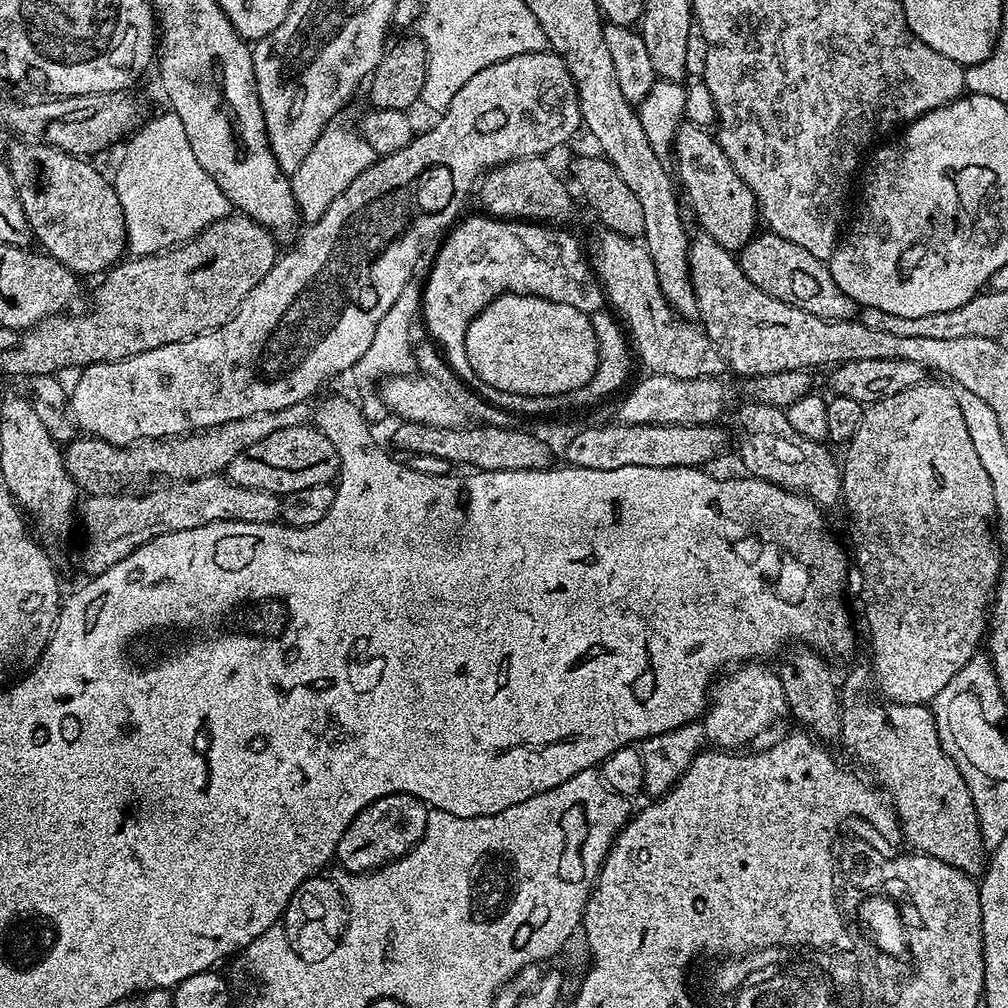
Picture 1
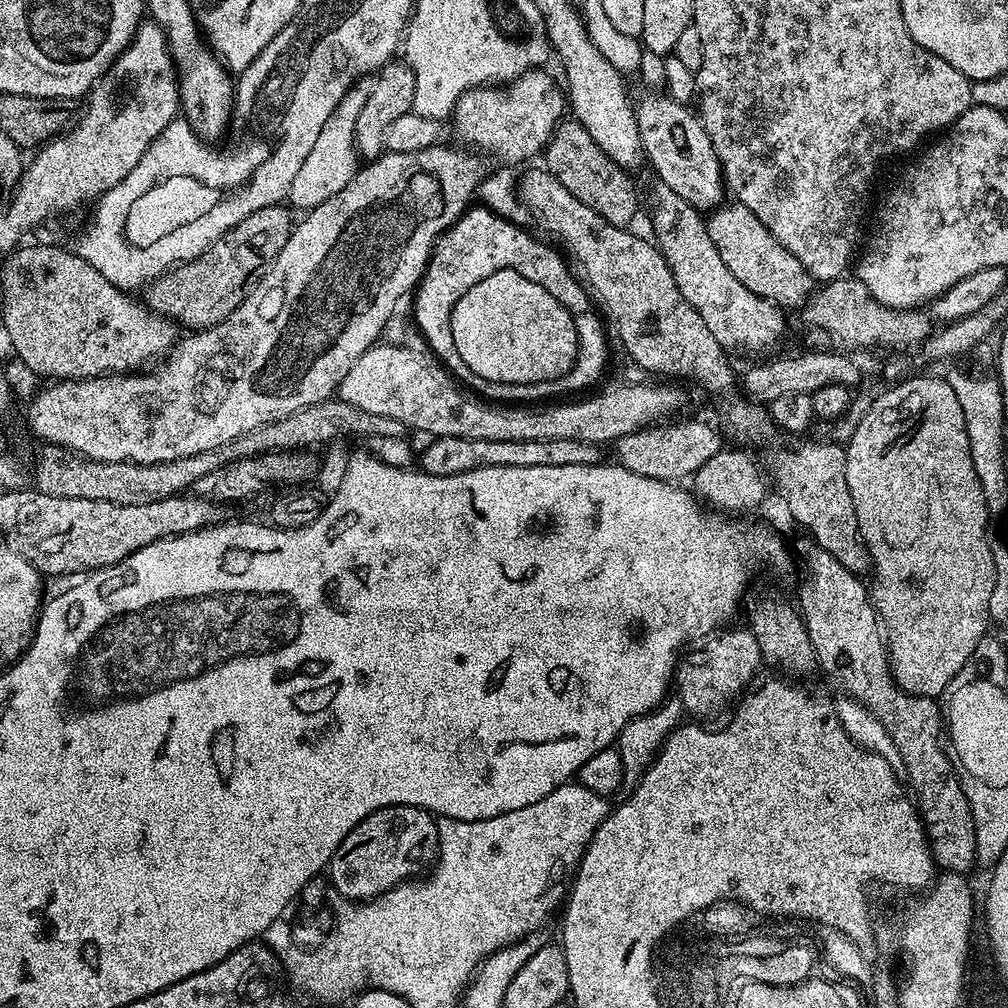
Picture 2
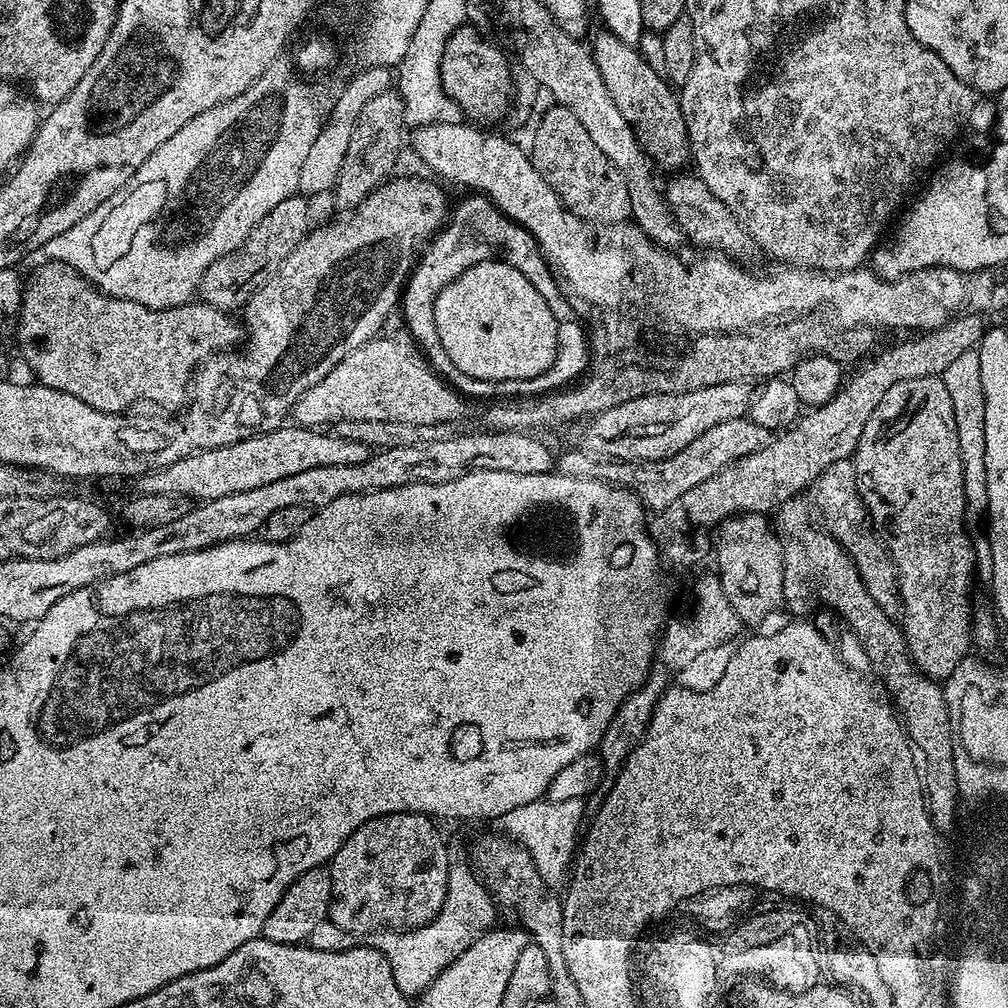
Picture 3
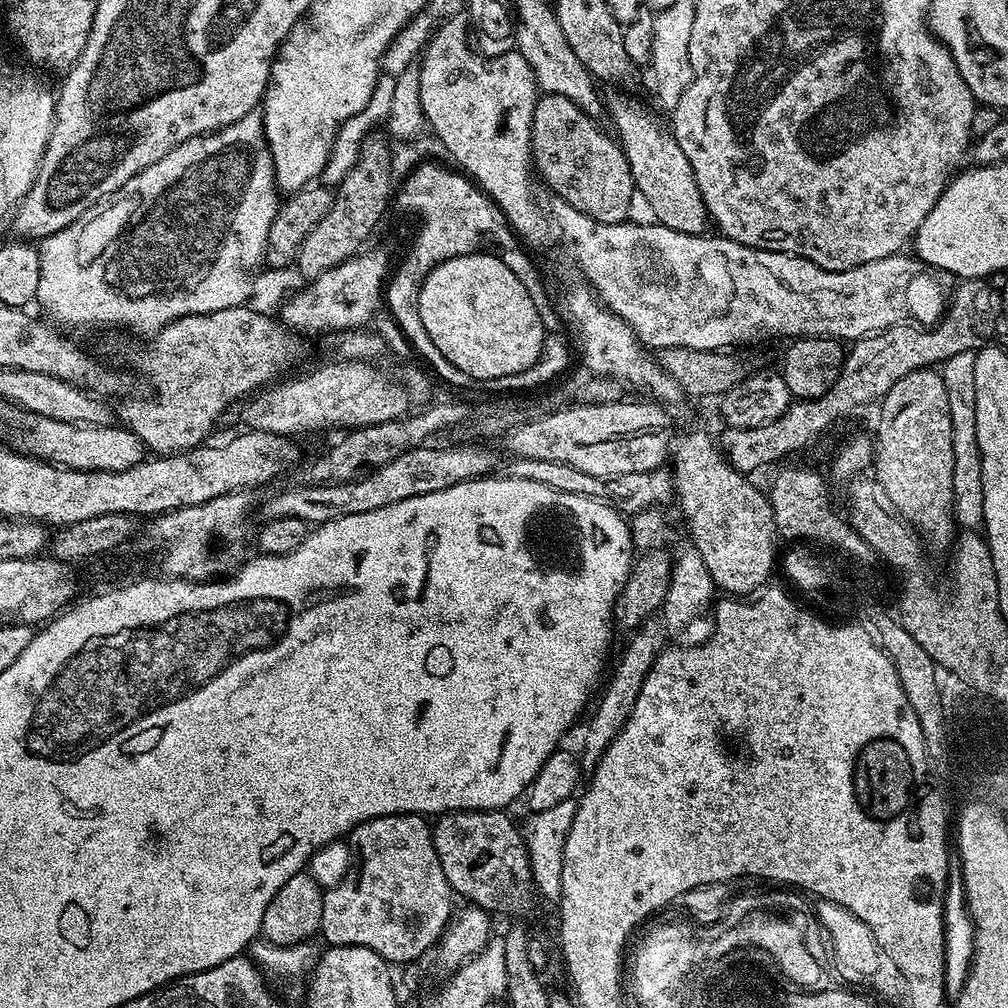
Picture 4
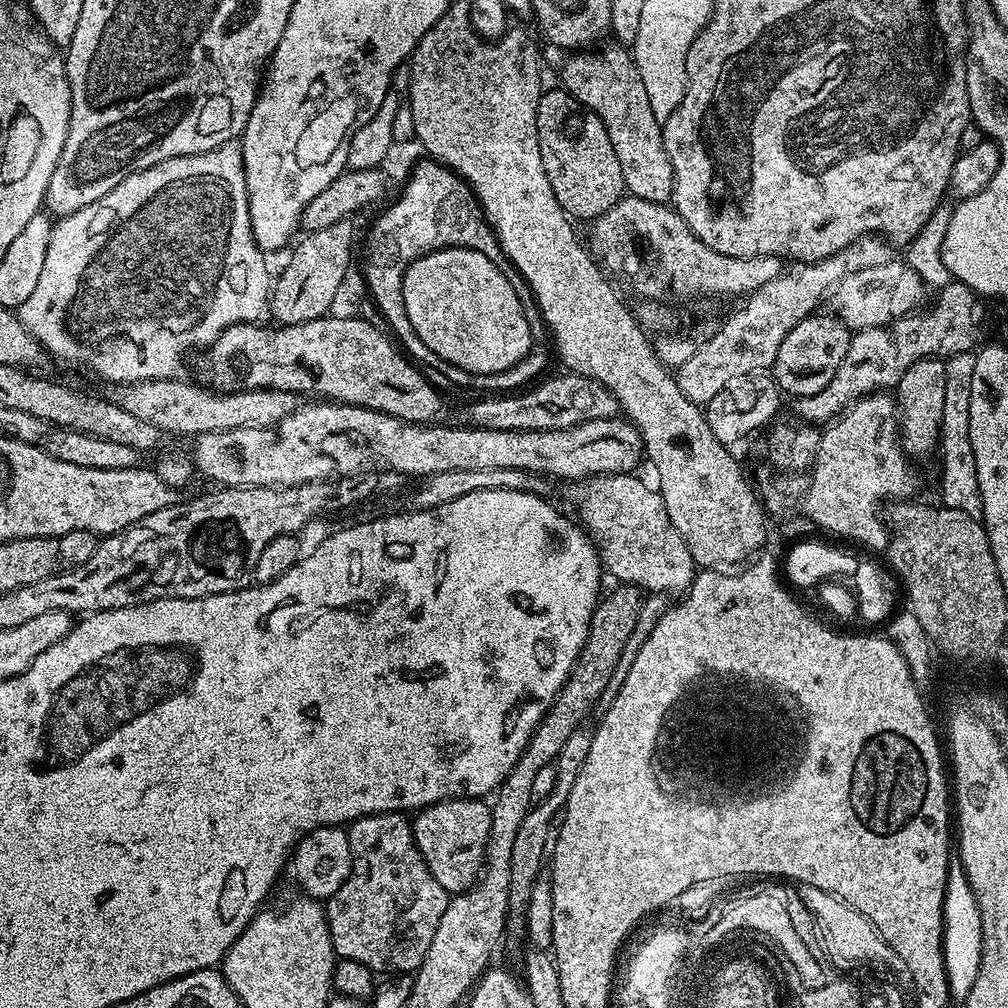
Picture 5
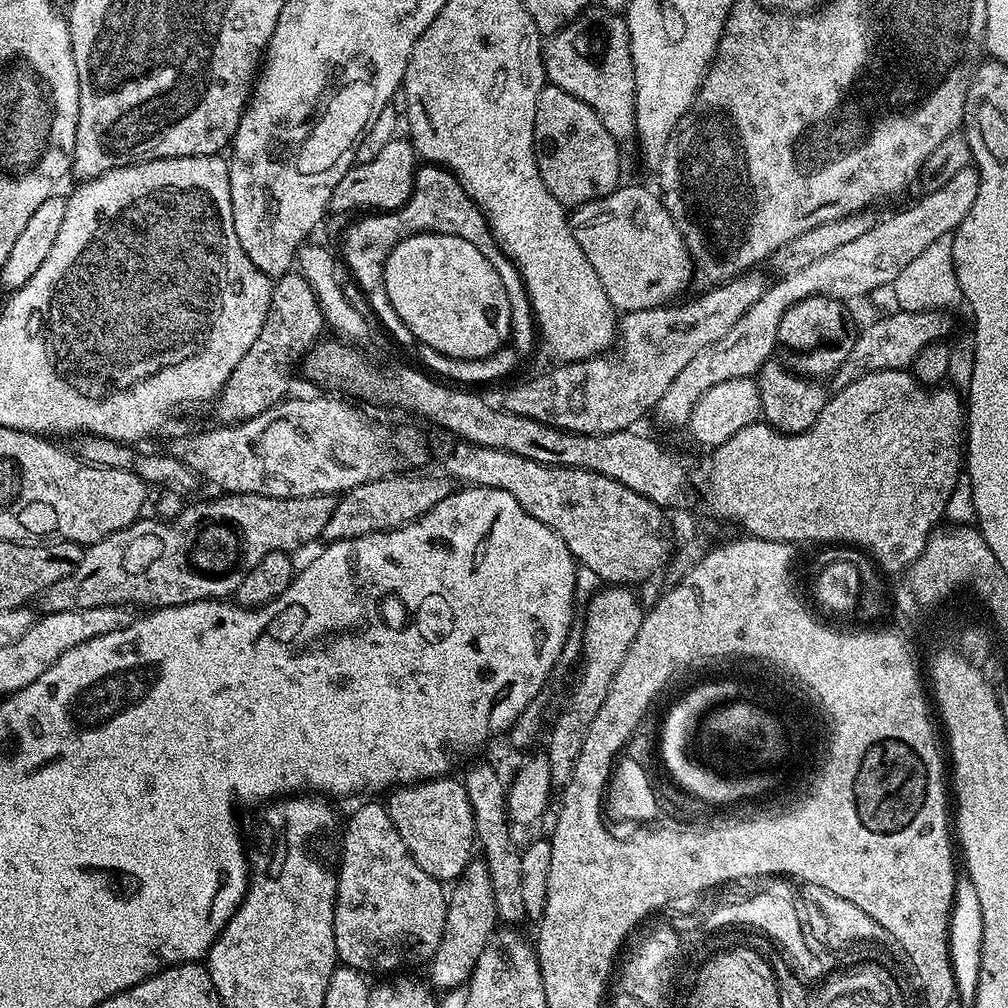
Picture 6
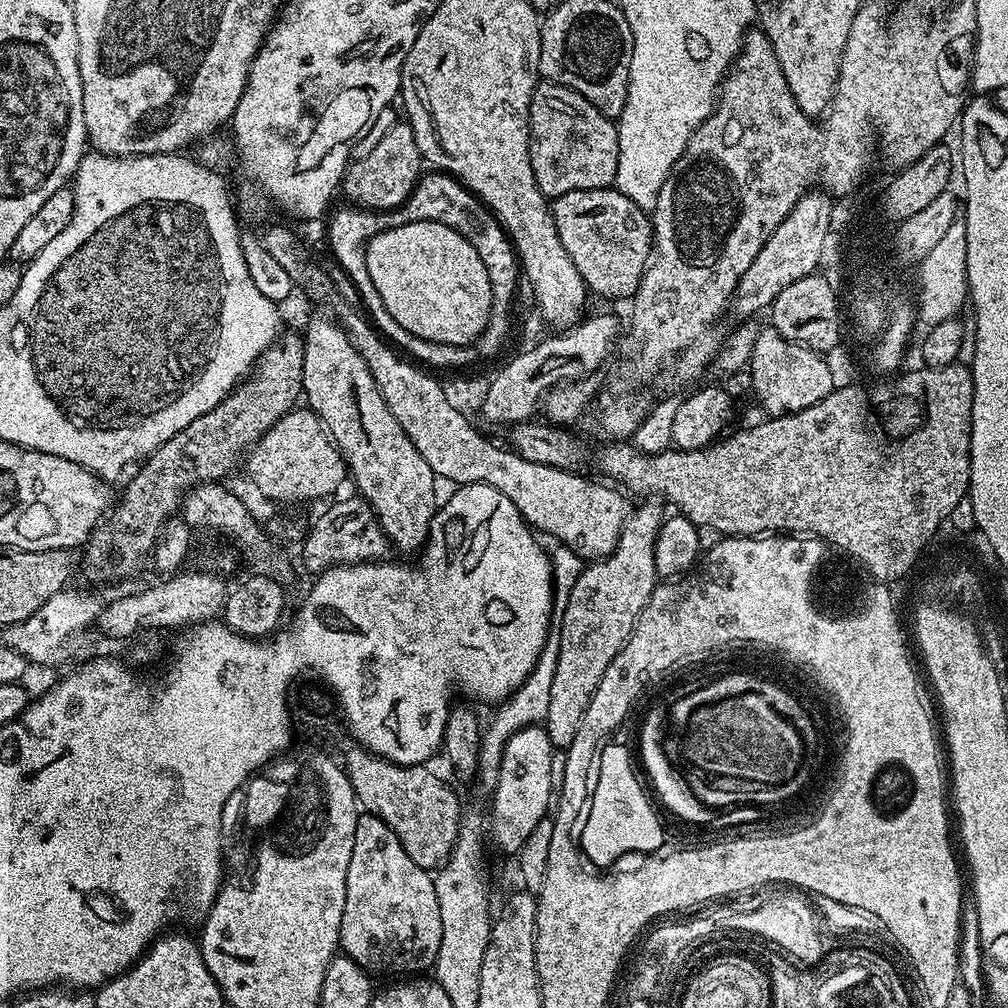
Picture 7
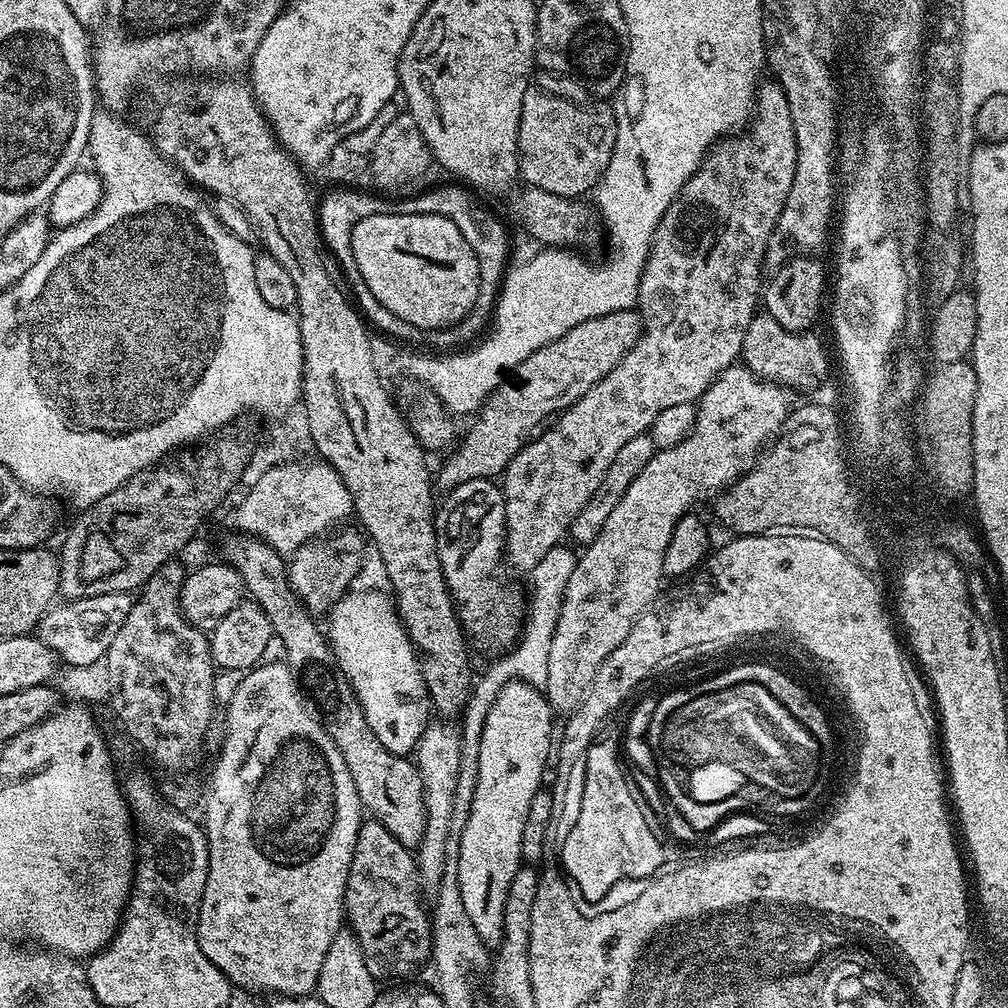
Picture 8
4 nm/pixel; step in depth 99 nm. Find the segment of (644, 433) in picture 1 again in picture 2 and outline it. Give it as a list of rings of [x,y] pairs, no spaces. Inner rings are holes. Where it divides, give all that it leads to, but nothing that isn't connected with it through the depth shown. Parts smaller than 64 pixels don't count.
[[[441,436],[433,439],[432,444],[424,448],[424,453],[419,453],[418,464],[426,474],[435,476],[449,476],[450,474],[462,474],[470,470],[479,468],[493,468],[494,466],[578,466],[579,464],[599,464],[601,463],[601,445],[587,444],[574,438],[546,438],[545,440],[535,440],[534,442],[478,442],[470,438],[446,438]]]

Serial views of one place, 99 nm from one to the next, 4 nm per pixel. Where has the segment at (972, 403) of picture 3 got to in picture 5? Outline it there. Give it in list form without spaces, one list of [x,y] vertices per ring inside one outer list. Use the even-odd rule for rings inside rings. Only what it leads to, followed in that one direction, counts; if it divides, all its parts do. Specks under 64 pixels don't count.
[[[976,352],[954,354],[944,360],[946,366],[946,395],[942,405],[942,422],[938,441],[940,456],[940,500],[943,507],[962,510],[970,518],[983,521],[982,490],[978,486],[978,466],[974,446],[970,442],[970,382],[974,379]]]

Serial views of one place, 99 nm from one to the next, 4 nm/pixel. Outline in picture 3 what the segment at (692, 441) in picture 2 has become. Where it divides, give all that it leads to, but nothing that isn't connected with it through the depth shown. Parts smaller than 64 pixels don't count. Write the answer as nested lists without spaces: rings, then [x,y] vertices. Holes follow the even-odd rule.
[[[739,416],[730,418],[730,422],[718,422],[718,426],[710,426],[706,434],[698,434],[698,438],[690,442],[690,446],[678,450],[678,454],[670,458],[633,463],[630,460],[597,458],[591,451],[580,447],[581,449],[572,448],[569,452],[561,451],[556,457],[556,468],[564,476],[590,476],[593,480],[604,480],[607,484],[627,488],[636,493],[645,509],[652,511],[653,508],[653,513],[659,514],[662,509],[670,506],[670,502],[686,494],[686,490],[694,490],[694,486],[706,482],[706,478],[718,474],[726,466],[765,448],[769,439],[769,429]]]

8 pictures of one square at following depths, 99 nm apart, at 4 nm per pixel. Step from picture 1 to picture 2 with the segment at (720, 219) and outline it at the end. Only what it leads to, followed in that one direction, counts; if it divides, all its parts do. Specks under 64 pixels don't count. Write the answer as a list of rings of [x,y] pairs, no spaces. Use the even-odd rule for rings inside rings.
[[[668,94],[637,99],[634,109],[644,156],[656,171],[655,179],[670,186],[674,194],[686,198],[695,208],[711,210],[725,203],[724,171],[699,115],[689,105],[672,100]]]

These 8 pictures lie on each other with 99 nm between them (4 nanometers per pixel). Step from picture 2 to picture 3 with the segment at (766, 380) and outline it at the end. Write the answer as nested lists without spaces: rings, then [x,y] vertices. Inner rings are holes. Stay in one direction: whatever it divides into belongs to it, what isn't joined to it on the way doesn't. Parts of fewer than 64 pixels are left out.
[[[739,380],[690,390],[690,394],[650,394],[634,398],[591,417],[587,421],[583,443],[593,453],[603,454],[609,460],[639,462],[670,458],[678,454],[678,450],[690,446],[698,434],[706,434],[710,426],[730,422],[730,418],[747,417],[753,395],[753,385]]]

